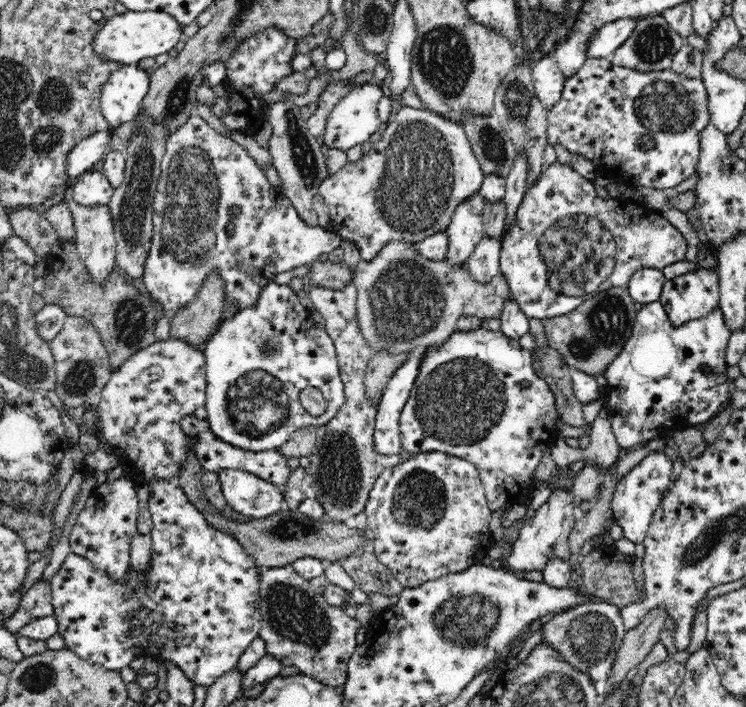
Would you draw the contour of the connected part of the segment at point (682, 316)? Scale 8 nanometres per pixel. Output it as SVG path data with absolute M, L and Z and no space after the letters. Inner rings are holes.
M696 267L671 280L666 279L657 301L664 307L670 323L680 326L690 320L704 318L719 308L719 282L719 273L714 268Z

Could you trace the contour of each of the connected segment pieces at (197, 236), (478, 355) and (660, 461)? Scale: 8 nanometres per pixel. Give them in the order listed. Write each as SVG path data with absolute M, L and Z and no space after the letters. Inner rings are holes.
M195 113L167 140L153 207L153 239L141 280L168 315L194 298L206 273L213 269L218 269L226 281L226 302L237 301L240 310L255 305L260 291L272 280L274 274L300 266L308 267L319 260L320 254L328 253L340 244L340 238L332 229L324 231L318 225L303 224L292 201L281 195L279 187L273 188L268 183L258 163L247 150L213 130ZM231 206L238 206L240 214L233 220L234 233L228 237L225 234L226 224L230 222L228 210Z
M479 327L469 331L456 330L442 344L426 347L425 353L421 358L417 379L414 381L414 388L412 388L410 398L403 406L399 418L399 435L404 455L413 456L418 453L440 451L472 462L478 469L481 484L485 490L485 498L490 503L490 509L493 512L495 510L505 511L516 503L526 507L528 494L532 494L534 488L537 487L534 472L540 462L540 458L542 458L542 453L550 449L555 440L560 437L557 428L555 428L555 422L558 419L560 419L560 414L556 413L554 395L549 385L544 382L544 378L539 378L534 374L531 367L531 354L519 345L519 341L508 338L502 331L490 332Z
M653 451L634 466L628 474L622 476L611 501L611 512L614 522L622 529L626 540L640 545L644 543L654 512L673 484L673 462L663 451Z

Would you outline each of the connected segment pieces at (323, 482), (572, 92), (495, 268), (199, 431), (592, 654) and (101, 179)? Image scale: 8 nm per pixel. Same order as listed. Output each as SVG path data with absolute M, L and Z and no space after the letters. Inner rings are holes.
M346 284L342 290L308 286L313 308L320 312L325 331L332 339L340 367L339 375L343 382L345 401L336 416L326 424L317 427L316 444L312 449L311 466L308 474L311 477L311 494L326 508L327 515L341 524L348 517L365 510L366 502L376 478L387 468L403 462L403 454L390 456L377 455L373 449L372 433L374 432L377 406L366 395L364 376L368 361L375 350L368 345L366 337L358 327L357 288Z
M588 58L580 71L566 79L561 98L551 109L547 110L547 144L553 147L560 144L560 146L564 146L573 156L586 158L595 167L595 171L597 172L596 176L607 178L609 182L632 187L642 185L667 192L677 184L680 184L682 180L690 178L692 173L695 172L695 166L697 165L700 152L699 138L710 124L710 114L707 110L707 90L700 78L690 78L671 70L671 68L668 68L668 70L642 72L640 70L630 70L622 66L615 66L610 58Z
M484 235L467 260L467 266L474 278L488 282L494 275L500 274L501 239Z
M194 413L185 416L181 420L181 427L191 437L196 439L193 452L200 462L200 465L207 472L220 473L222 470L235 469L250 472L271 484L280 488L288 482L290 478L290 468L287 464L287 458L278 450L251 451L231 445L224 442L221 438L215 436L210 428L210 423L205 419L196 417Z
M606 602L582 604L556 614L543 627L540 627L541 644L553 648L559 654L559 658L574 670L587 674L592 682L608 680L612 674L616 654L627 631L623 624L620 610L612 604Z
M88 171L73 182L73 200L84 206L106 205L113 186L99 171Z

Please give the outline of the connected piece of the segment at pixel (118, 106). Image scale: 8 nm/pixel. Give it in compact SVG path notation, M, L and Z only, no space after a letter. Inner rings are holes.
M129 65L114 71L100 95L102 117L112 131L130 123L139 114L149 87L149 72Z

